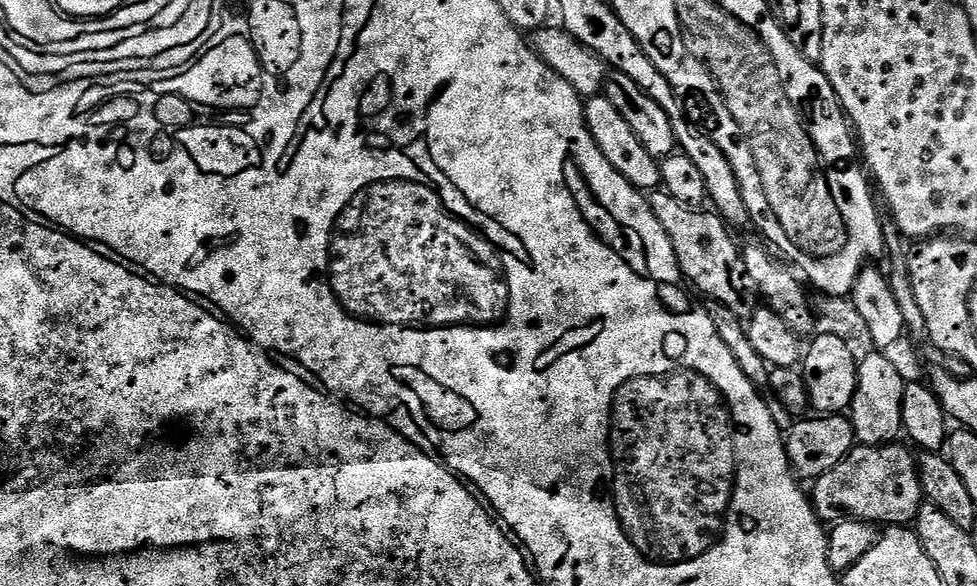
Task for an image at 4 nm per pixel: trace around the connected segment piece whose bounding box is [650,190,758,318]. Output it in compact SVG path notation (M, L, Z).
M663 190L653 191L650 203L654 218L658 218L662 230L666 230L674 246L683 279L689 285L692 283L698 291L705 292L708 300L716 300L729 308L735 316L751 317L758 308L757 297L748 283L741 247L737 247L728 237L729 225L712 210L688 212L686 206L678 206L678 202L674 202L674 198L670 198L670 194Z

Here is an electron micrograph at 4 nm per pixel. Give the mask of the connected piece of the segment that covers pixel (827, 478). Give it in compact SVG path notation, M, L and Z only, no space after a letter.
M897 446L853 447L834 470L814 481L810 488L812 510L821 522L864 520L873 526L908 526L915 521L925 499L920 489L918 460Z

